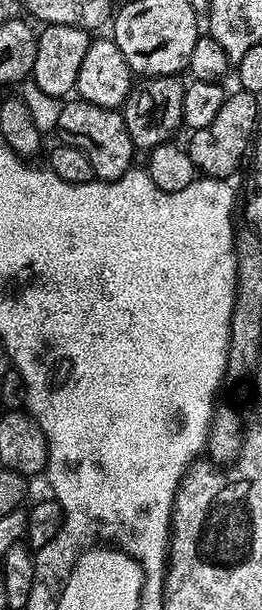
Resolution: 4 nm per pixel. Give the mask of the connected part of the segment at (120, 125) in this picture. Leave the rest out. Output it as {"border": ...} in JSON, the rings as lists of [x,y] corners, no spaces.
{"border":[[[74,97],[58,111],[58,131],[61,142],[70,143],[80,149],[92,161],[94,178],[98,181],[119,179],[125,171],[135,166],[136,148],[132,137],[128,137],[128,125],[124,125],[121,110],[112,107],[92,105],[88,101]]]}

